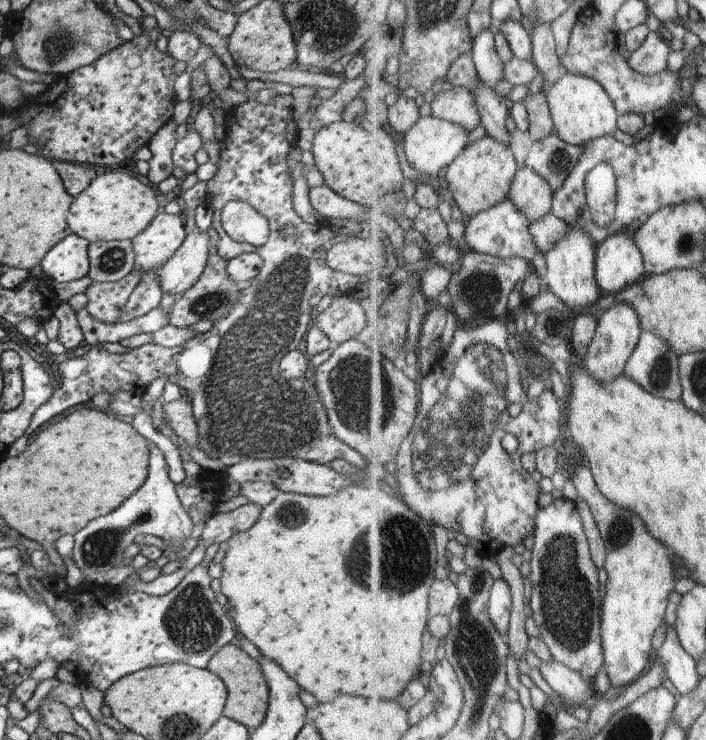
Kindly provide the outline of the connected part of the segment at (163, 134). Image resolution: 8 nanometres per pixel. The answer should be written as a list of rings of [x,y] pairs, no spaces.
[[[170,120],[156,132],[147,145],[153,155],[149,161],[150,171],[147,176],[155,187],[171,176],[172,170],[175,168],[172,154],[177,144],[176,129],[177,125],[174,120]]]

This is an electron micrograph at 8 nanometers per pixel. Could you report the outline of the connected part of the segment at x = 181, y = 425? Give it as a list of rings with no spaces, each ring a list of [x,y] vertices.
[[[183,397],[163,405],[164,420],[170,424],[177,436],[183,438],[189,447],[198,448],[199,431],[189,398]]]

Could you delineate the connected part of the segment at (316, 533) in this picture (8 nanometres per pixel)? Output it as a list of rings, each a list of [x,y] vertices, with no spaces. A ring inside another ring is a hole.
[[[371,481],[369,483],[355,483],[352,482],[349,488],[344,488],[341,492],[338,492],[335,496],[330,497],[314,497],[307,495],[300,495],[297,493],[286,493],[280,491],[279,494],[272,500],[271,504],[268,504],[263,508],[260,519],[245,532],[240,532],[234,535],[228,542],[228,550],[226,550],[226,556],[222,560],[223,565],[222,577],[220,582],[222,583],[221,593],[226,596],[228,603],[226,605],[227,616],[235,623],[236,630],[239,633],[239,637],[245,637],[248,639],[265,658],[275,661],[283,670],[290,676],[301,690],[305,690],[312,696],[316,697],[318,703],[328,703],[335,700],[339,695],[359,695],[367,697],[368,699],[398,699],[400,696],[407,692],[408,686],[415,680],[421,677],[426,677],[422,671],[422,664],[424,664],[424,636],[428,632],[429,625],[433,620],[431,612],[431,592],[436,583],[436,572],[440,568],[440,550],[438,550],[438,542],[436,542],[436,526],[428,520],[424,520],[418,512],[414,512],[414,509],[406,503],[401,494],[392,484],[384,484],[379,481]]]

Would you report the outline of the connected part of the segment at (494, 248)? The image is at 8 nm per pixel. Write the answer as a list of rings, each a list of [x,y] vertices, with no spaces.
[[[510,198],[495,208],[482,211],[480,215],[466,220],[466,242],[471,249],[498,257],[526,257],[534,260],[536,252],[543,251],[537,246],[531,232],[533,223],[530,218]]]

